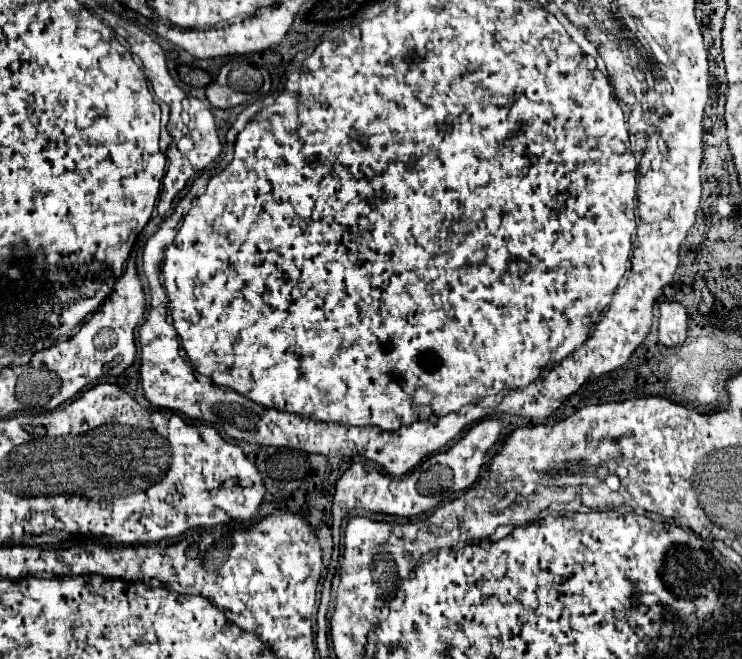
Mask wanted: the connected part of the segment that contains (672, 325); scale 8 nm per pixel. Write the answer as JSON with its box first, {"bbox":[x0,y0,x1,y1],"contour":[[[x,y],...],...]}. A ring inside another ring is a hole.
{"bbox":[659,302,689,346],"contour":[[[665,302],[659,308],[659,342],[677,346],[683,344],[687,338],[687,322],[689,322],[689,312],[683,304],[679,302]]]}

